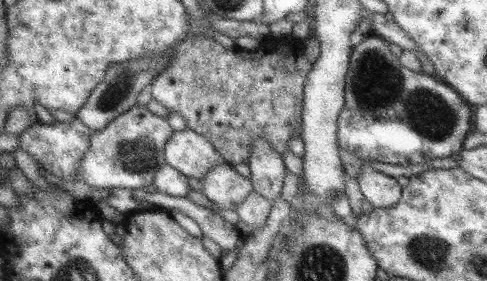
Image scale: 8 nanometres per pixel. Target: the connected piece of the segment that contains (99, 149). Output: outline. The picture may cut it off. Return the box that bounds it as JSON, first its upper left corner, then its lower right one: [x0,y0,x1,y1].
[75,103,173,190]

